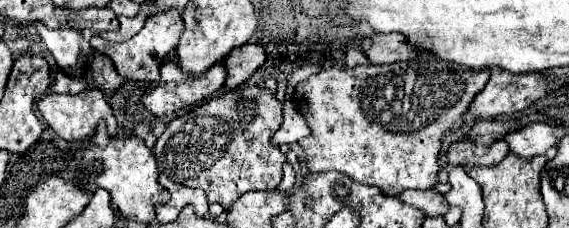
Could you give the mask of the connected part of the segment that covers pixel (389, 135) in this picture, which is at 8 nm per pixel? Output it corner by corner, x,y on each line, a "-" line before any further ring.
439,59
367,67
357,65
353,69
331,67
311,75
295,87
295,103
311,129
311,135
299,141
307,153
309,171
321,173
337,169
363,185
379,187
385,195
399,195
405,189
432,189
439,173
441,139
449,129
459,129
465,123
465,113
477,93
487,85
489,75
489,69
471,71

